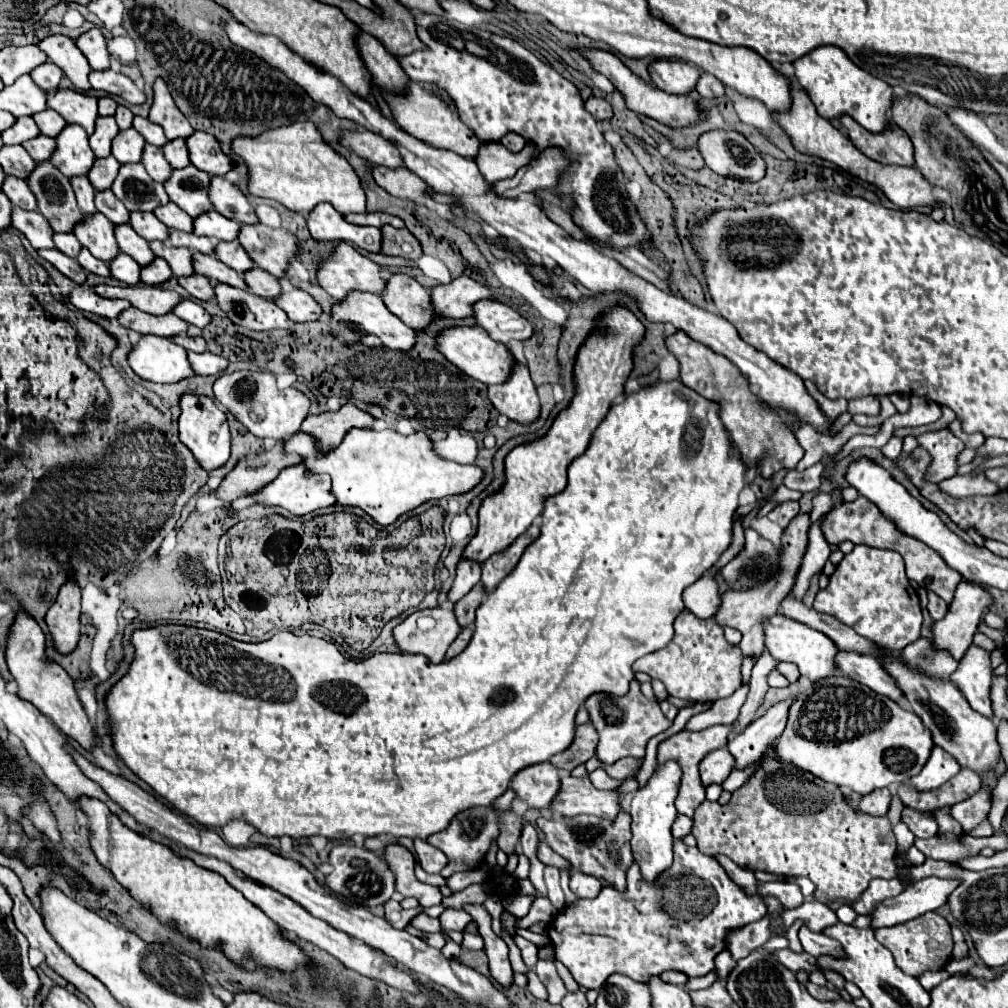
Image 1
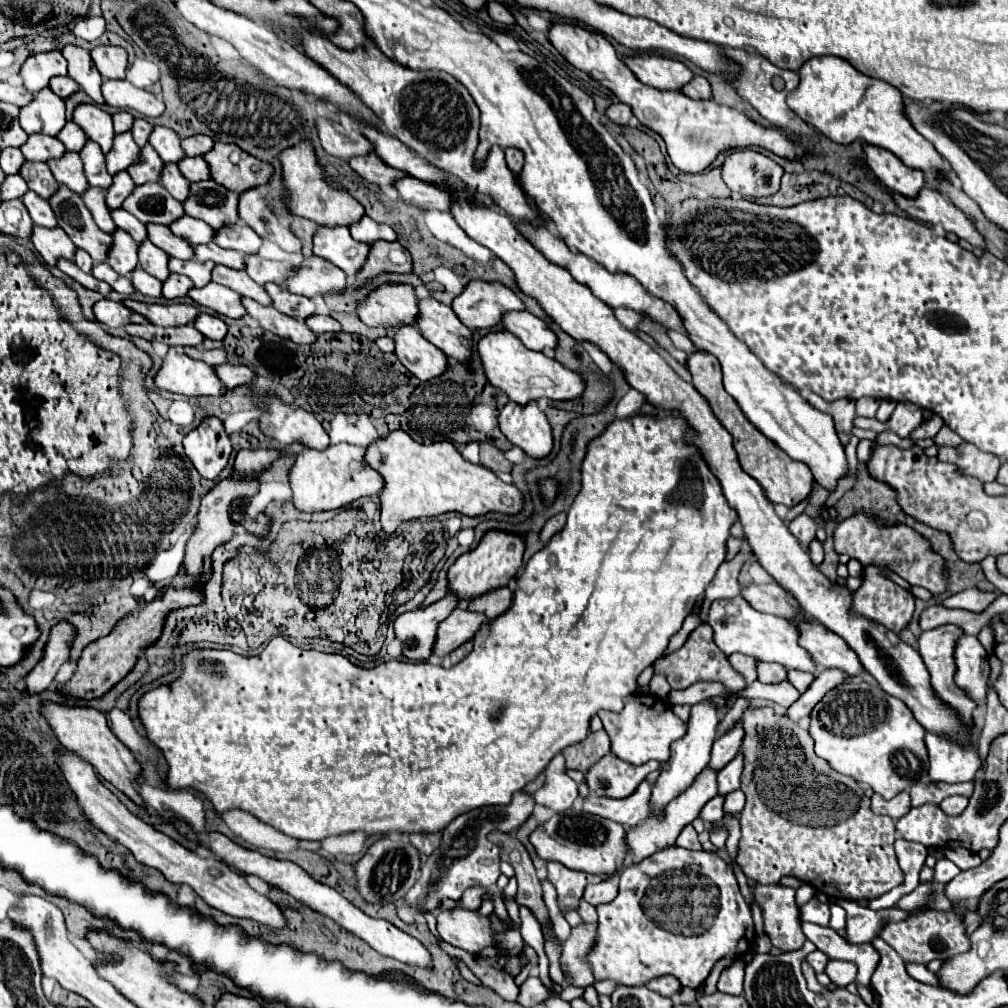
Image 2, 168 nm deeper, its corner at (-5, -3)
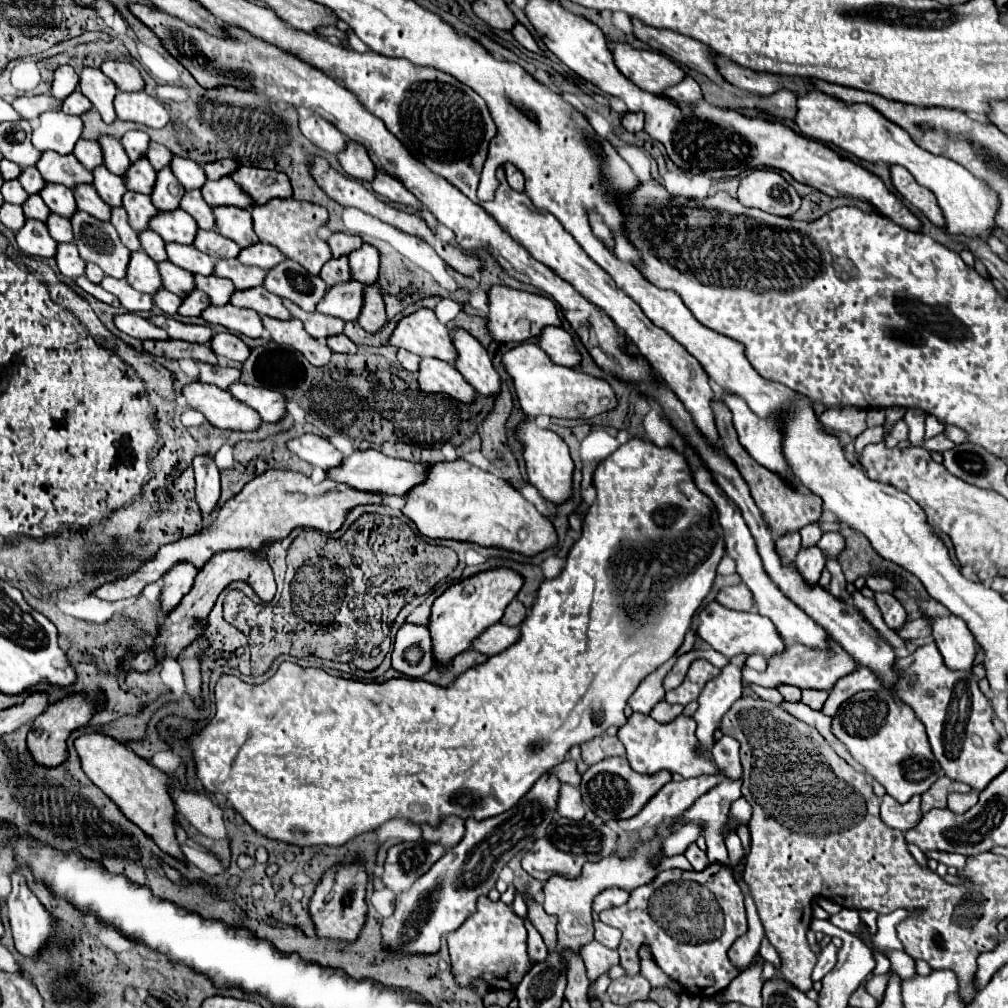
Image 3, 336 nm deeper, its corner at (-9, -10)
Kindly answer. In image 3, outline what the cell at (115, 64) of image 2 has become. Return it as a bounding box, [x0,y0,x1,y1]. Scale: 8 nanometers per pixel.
[100,62,146,92]

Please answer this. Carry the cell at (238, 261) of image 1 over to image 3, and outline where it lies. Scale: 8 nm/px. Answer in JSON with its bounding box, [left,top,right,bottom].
[264,260,328,312]

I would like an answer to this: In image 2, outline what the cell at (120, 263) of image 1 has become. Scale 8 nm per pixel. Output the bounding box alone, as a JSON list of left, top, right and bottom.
[130,267,162,297]

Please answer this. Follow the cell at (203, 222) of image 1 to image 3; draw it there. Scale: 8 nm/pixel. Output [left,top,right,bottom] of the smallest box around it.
[238,244,288,270]

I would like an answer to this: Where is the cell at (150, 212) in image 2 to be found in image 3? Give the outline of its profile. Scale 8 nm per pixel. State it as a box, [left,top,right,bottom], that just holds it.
[150,210,198,244]

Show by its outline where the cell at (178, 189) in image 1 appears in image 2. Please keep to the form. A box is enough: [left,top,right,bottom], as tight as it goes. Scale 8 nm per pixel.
[184,181,238,229]

